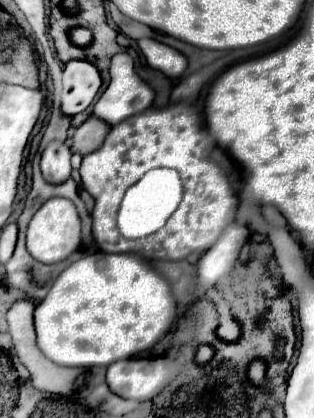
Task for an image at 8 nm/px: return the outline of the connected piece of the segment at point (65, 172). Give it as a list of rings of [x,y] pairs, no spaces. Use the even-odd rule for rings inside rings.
[[[49,142],[41,154],[43,178],[51,184],[63,184],[71,176],[71,150],[63,142]]]

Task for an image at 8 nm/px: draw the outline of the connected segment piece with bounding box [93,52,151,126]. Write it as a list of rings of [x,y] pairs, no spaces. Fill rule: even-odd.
[[[127,52],[115,54],[111,58],[111,82],[93,108],[95,116],[115,126],[149,106],[151,88],[135,72],[133,58]]]

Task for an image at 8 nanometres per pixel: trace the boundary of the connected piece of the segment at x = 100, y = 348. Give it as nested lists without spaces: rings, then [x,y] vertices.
[[[95,252],[67,266],[47,296],[35,306],[35,334],[39,350],[59,366],[109,366],[123,358],[133,358],[149,352],[151,346],[171,328],[177,318],[175,298],[171,288],[159,272],[155,272],[145,258],[135,254],[105,254]]]

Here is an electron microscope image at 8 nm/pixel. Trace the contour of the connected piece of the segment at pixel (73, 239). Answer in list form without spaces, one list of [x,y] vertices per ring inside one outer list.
[[[49,198],[29,222],[29,228],[27,228],[29,254],[43,264],[55,264],[65,260],[71,252],[75,252],[79,244],[81,244],[81,222],[79,222],[75,204],[67,198]]]

